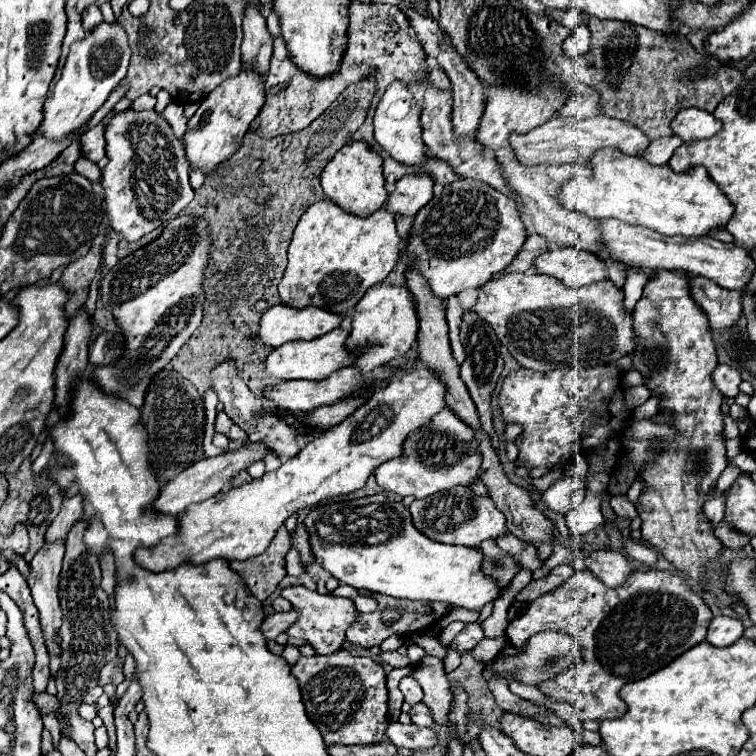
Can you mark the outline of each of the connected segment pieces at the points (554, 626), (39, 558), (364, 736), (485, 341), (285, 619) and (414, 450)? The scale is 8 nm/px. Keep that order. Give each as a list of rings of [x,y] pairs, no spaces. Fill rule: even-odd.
[[[576,571],[562,587],[558,587],[552,593],[546,593],[538,597],[536,601],[528,603],[524,613],[508,623],[506,635],[510,639],[510,645],[516,649],[526,649],[528,639],[542,631],[558,631],[568,633],[574,643],[580,647],[580,657],[576,667],[558,673],[556,677],[538,683],[536,687],[554,701],[566,701],[578,711],[580,721],[602,721],[602,719],[618,719],[628,711],[628,705],[620,699],[620,689],[626,683],[638,681],[648,677],[650,673],[666,667],[676,657],[680,657],[684,651],[692,649],[694,645],[702,643],[706,639],[706,631],[712,619],[712,611],[706,605],[706,601],[696,595],[686,581],[670,571],[632,571],[624,585],[620,587],[606,587],[596,575],[586,571]]]
[[[44,543],[44,547],[34,555],[30,561],[30,575],[28,575],[28,587],[34,597],[34,605],[40,613],[40,627],[44,633],[44,643],[50,655],[62,655],[60,653],[60,639],[58,639],[58,629],[62,625],[62,609],[58,601],[58,579],[60,579],[60,569],[62,569],[62,557],[64,557],[64,543]]]
[[[340,649],[336,655],[300,657],[292,675],[300,683],[308,719],[320,729],[326,745],[370,745],[388,741],[388,691],[380,663]]]
[[[472,311],[464,313],[462,325],[460,325],[460,339],[464,343],[466,349],[466,361],[460,365],[460,379],[464,379],[472,401],[476,403],[478,415],[480,415],[480,425],[486,431],[486,435],[490,437],[492,447],[498,451],[498,435],[492,427],[492,393],[496,391],[498,383],[500,383],[500,375],[504,369],[504,361],[500,355],[500,341],[496,339],[496,333],[492,331],[492,327],[488,327],[488,323],[484,323],[484,319],[480,319],[478,315],[472,315]]]
[[[288,611],[288,613],[274,613],[270,617],[266,617],[260,625],[262,633],[266,639],[276,639],[276,635],[284,633],[292,623],[296,621],[296,613]]]
[[[444,407],[430,419],[428,425],[408,435],[404,441],[404,453],[400,457],[390,459],[376,469],[376,481],[384,491],[392,491],[400,497],[412,495],[414,499],[424,499],[456,485],[470,487],[474,481],[478,481],[480,463],[482,453],[478,449],[474,429]]]

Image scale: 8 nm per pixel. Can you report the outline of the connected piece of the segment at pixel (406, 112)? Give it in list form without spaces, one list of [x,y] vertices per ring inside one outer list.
[[[392,81],[386,87],[386,93],[382,95],[382,101],[378,103],[374,113],[374,137],[390,157],[394,157],[396,161],[404,165],[420,165],[428,159],[428,155],[424,153],[424,143],[422,143],[420,109],[414,95],[408,91],[406,83]]]

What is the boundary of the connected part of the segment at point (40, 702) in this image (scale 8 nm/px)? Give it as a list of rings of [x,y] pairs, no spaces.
[[[35,692],[33,699],[36,707],[38,707],[38,711],[40,711],[41,716],[48,712],[56,712],[59,710],[60,703],[58,699],[55,696],[48,694],[47,692]]]

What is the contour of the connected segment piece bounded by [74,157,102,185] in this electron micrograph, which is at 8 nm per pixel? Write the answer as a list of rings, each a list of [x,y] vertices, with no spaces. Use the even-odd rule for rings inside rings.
[[[80,157],[80,159],[74,163],[74,171],[78,171],[78,175],[84,175],[84,177],[86,177],[88,181],[92,181],[94,185],[100,183],[100,177],[102,177],[100,169],[98,169],[92,161],[88,161],[88,159],[84,159],[84,157]]]

